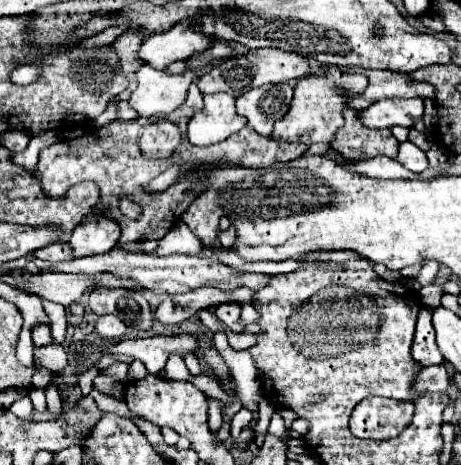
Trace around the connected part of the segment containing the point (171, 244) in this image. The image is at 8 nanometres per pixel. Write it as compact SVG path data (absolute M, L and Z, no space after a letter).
M178 223L174 229L166 233L166 237L160 241L156 253L160 257L170 257L170 255L200 255L202 253L202 243L196 239L196 235L184 225Z

